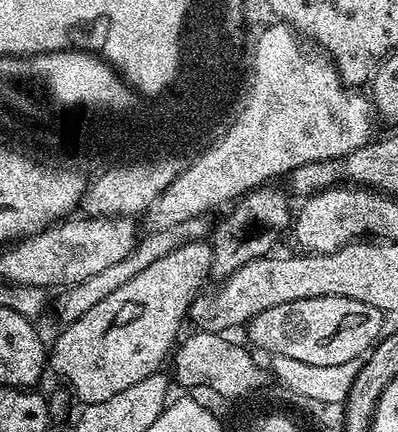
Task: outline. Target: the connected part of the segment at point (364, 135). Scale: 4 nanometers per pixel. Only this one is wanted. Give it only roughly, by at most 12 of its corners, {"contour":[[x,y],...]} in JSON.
{"contour":[[287,23],[256,40],[252,93],[148,208],[153,229],[336,160],[374,105]]}

